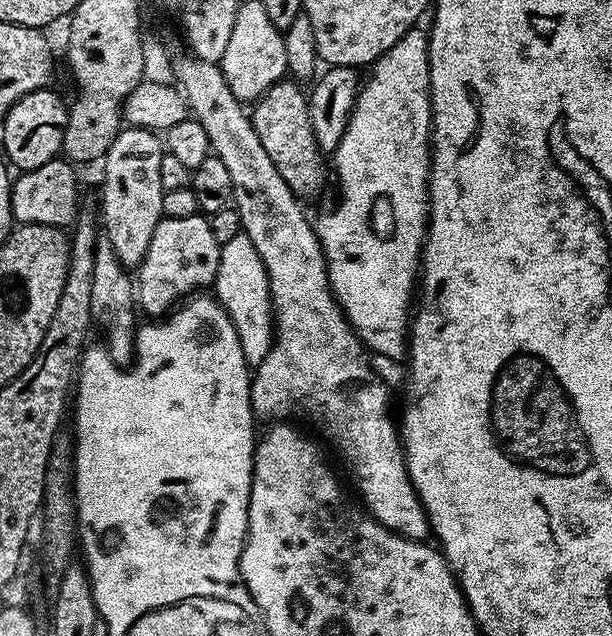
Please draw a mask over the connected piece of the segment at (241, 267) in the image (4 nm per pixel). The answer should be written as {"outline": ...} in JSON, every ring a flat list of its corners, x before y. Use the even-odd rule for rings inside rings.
{"outline":[[238,232,232,240,221,244,220,264,217,266,212,291,215,299,229,314,246,363,252,367,258,366,273,346,273,307,270,303,267,271,245,232]]}

